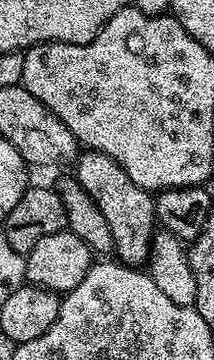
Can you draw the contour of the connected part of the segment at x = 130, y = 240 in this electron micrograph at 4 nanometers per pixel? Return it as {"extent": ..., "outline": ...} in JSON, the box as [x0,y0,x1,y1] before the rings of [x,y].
{"extent":[74,151,156,266],"outline":[[[81,151],[74,167],[77,182],[81,184],[82,190],[90,194],[90,198],[109,223],[115,259],[129,266],[143,265],[148,259],[148,252],[152,249],[154,235],[156,201],[153,193],[130,182],[130,174],[126,174],[126,170],[122,170],[122,166],[114,162],[114,158],[103,156],[101,152]]]}

